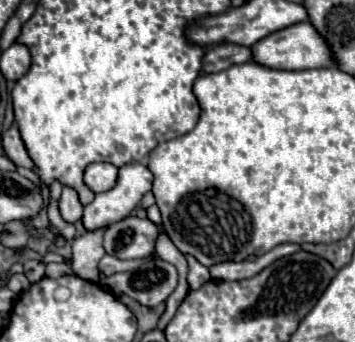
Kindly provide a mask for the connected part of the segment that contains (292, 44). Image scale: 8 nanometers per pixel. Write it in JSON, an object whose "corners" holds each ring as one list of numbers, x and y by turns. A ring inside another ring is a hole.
{"corners":[[299,22,265,36,261,42,253,46,253,60,277,70,307,70,307,68,337,66,337,60,333,58,329,44,325,42,325,38,321,38,321,34,317,34,317,28,311,22]]}

